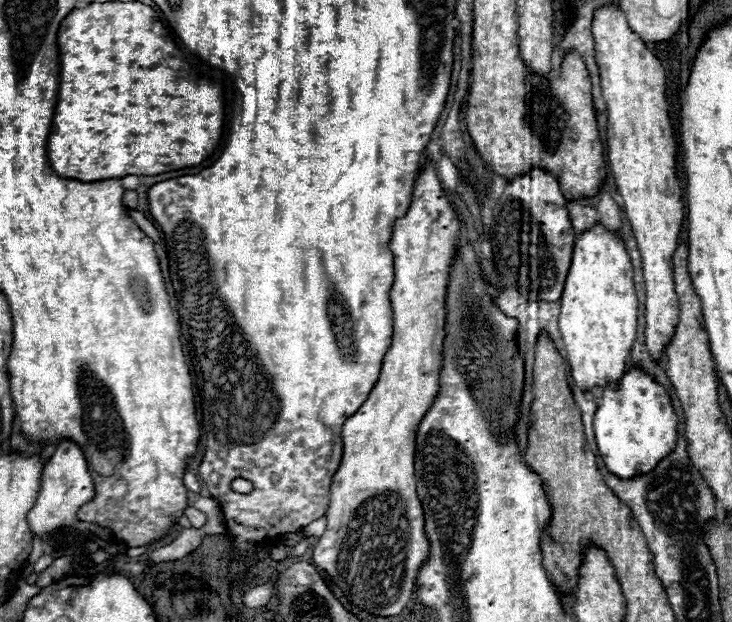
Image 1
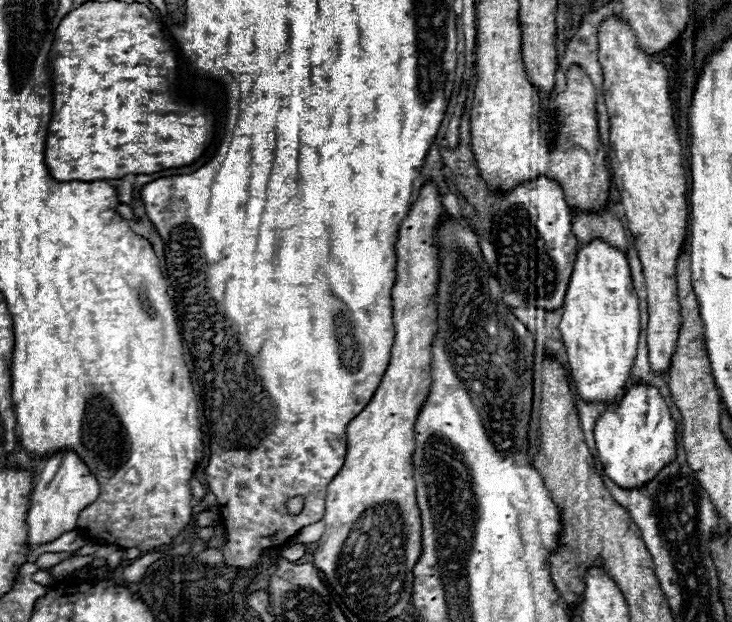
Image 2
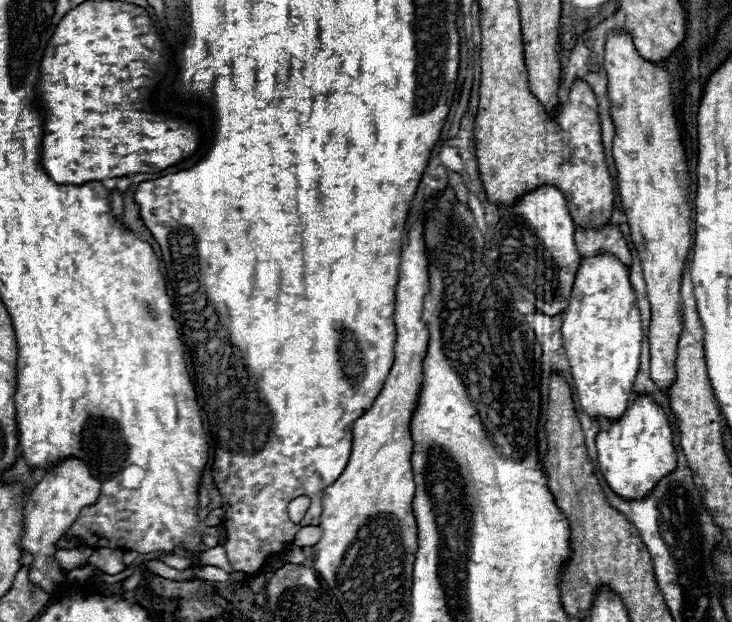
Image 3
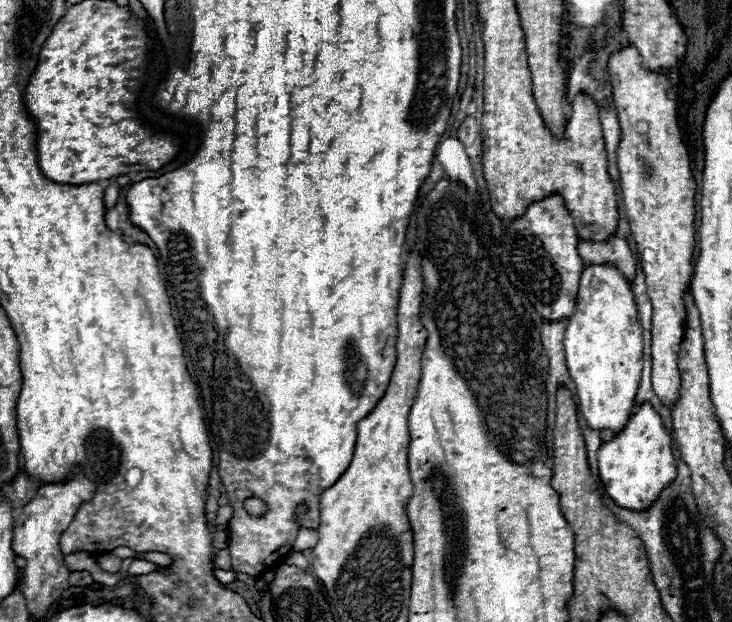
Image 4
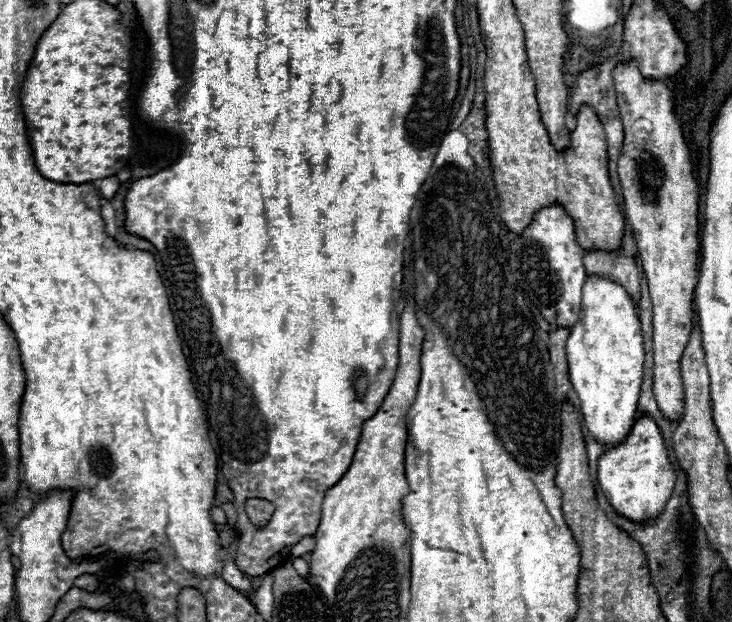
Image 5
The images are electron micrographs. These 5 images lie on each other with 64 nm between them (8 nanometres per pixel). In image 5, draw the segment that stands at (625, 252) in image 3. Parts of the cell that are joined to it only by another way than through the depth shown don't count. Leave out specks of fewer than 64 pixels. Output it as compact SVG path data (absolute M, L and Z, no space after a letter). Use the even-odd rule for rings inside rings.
M624 250L616 254L606 254L606 252L590 252L584 256L584 270L586 274L598 274L606 276L620 286L626 288L630 294L636 310L640 306L640 278L638 278L638 264L630 258L626 258Z

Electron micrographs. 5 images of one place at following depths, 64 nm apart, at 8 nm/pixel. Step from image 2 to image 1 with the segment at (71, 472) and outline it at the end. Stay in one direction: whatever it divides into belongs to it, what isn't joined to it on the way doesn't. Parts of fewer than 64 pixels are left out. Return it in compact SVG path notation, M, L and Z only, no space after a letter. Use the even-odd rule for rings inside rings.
M62 442L42 470L40 492L34 502L34 508L28 514L28 524L32 528L32 534L44 538L62 528L76 528L78 526L76 514L80 506L90 502L94 494L96 494L94 480L88 472L88 464L82 450L74 442Z

